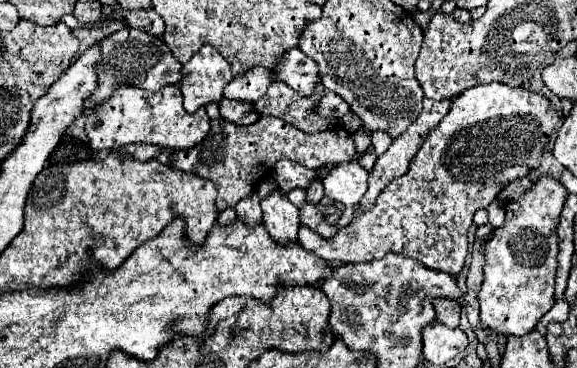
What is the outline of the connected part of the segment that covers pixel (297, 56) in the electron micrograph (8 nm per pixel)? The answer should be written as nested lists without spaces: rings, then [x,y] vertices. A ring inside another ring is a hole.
[[[298,48],[288,50],[280,58],[280,62],[276,66],[276,72],[274,72],[274,78],[286,82],[300,96],[312,96],[314,88],[320,84],[318,66],[314,64],[314,60],[310,60]]]

